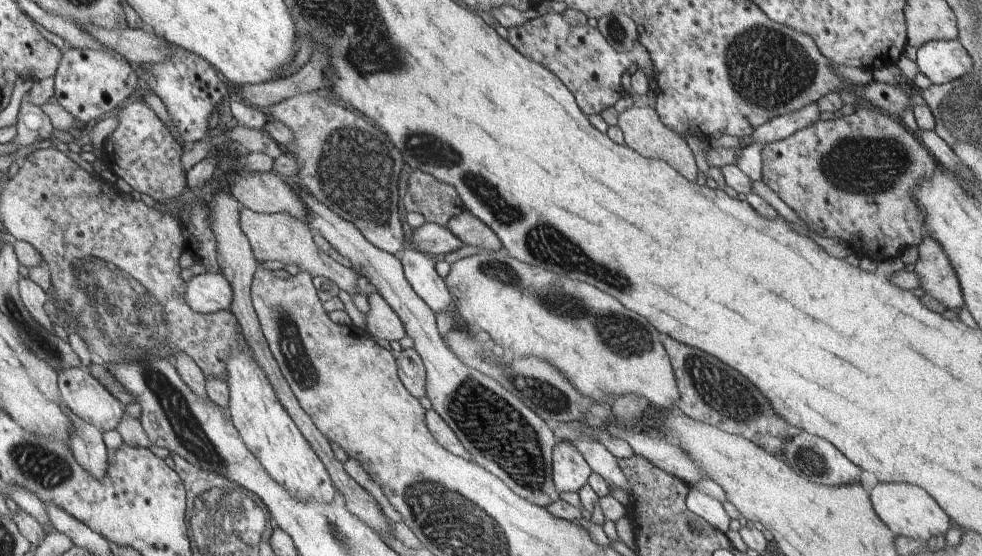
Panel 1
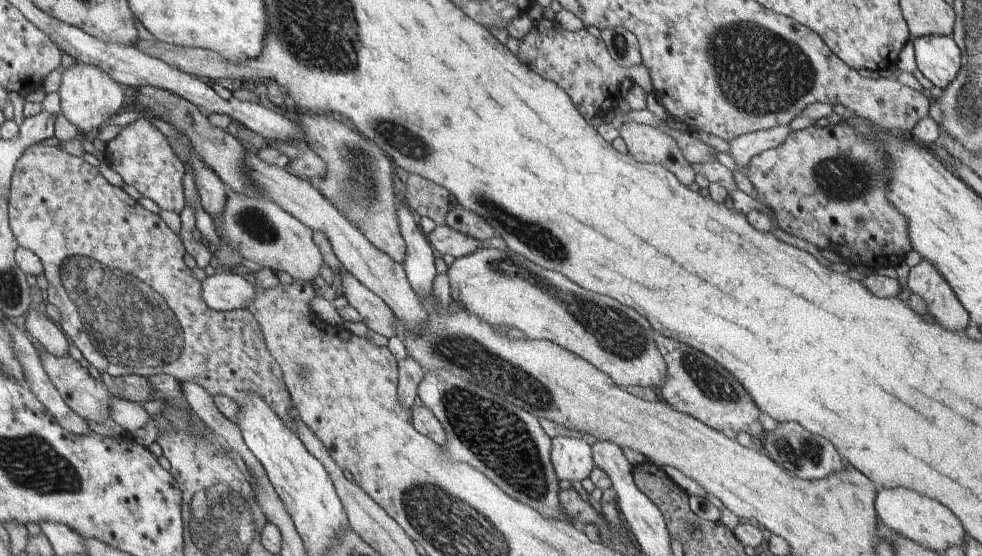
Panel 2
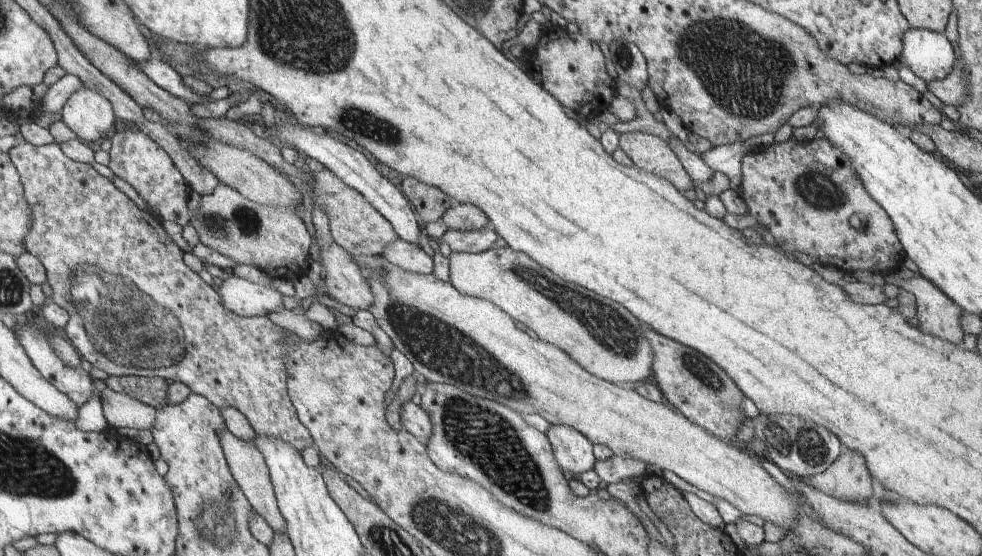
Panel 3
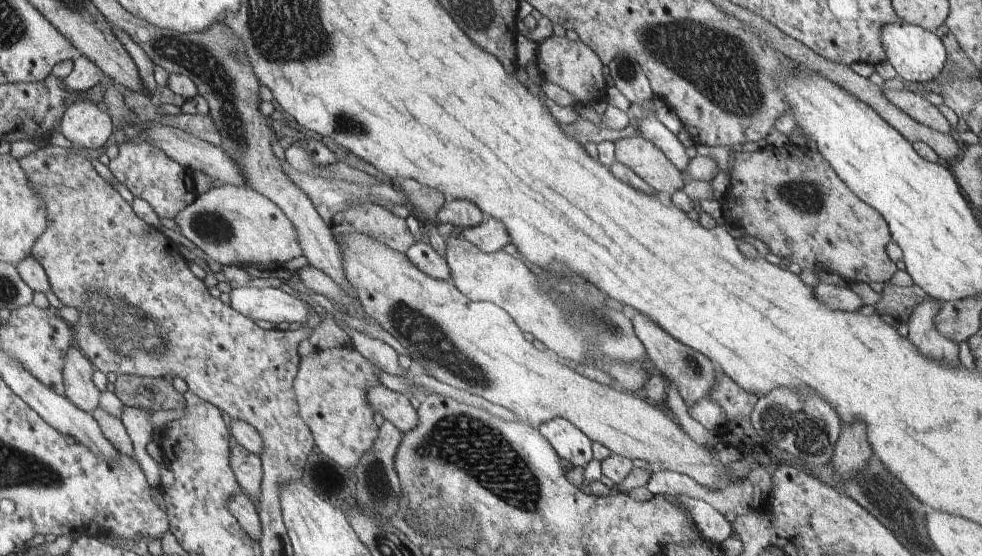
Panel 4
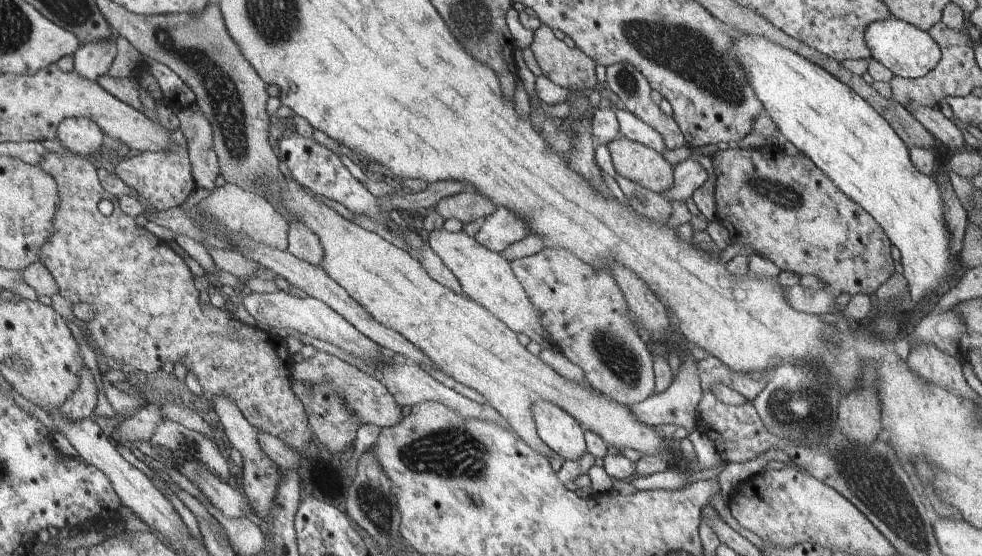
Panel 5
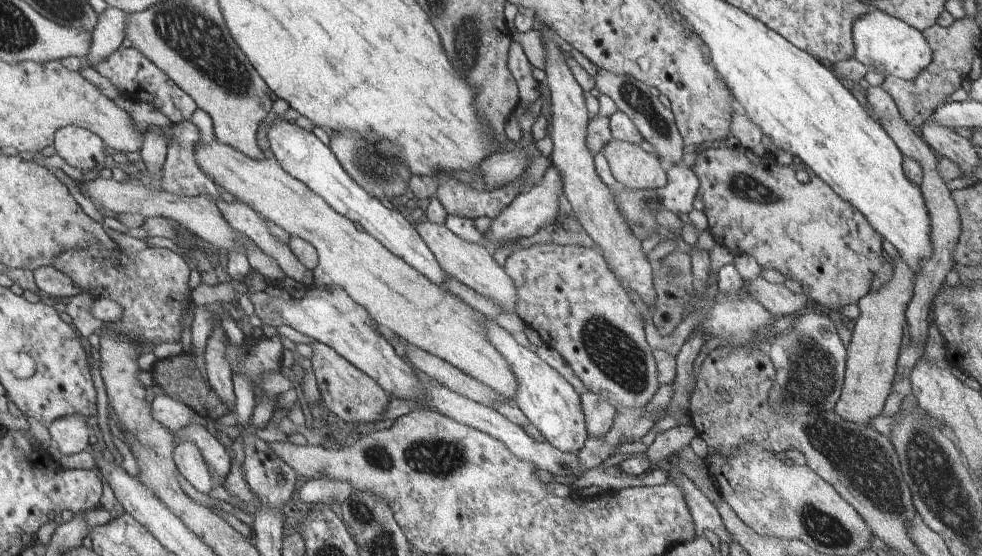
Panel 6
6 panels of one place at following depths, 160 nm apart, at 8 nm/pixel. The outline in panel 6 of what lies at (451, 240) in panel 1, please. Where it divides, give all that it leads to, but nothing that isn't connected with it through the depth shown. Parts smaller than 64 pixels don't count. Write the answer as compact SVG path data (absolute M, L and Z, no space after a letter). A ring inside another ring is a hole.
M551 165L545 168L540 182L529 187L524 193L518 195L512 204L509 204L493 219L490 230L484 235L489 241L502 244L504 241L519 239L523 236L534 236L538 230L547 225L554 225L560 213L560 196L563 194L563 180L559 170Z

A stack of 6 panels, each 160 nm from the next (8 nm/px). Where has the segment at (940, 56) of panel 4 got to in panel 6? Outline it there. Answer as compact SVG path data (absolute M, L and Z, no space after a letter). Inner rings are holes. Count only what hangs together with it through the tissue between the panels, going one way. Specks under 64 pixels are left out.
M869 6L866 14L854 21L852 32L854 43L852 58L883 76L892 75L896 79L914 80L932 60L931 48L919 30L879 8Z

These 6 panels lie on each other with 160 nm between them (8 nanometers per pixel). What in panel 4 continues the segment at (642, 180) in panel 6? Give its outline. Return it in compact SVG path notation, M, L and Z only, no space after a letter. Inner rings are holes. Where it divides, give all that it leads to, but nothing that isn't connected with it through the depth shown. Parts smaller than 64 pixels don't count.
M642 135L618 139L615 144L616 161L631 168L642 180L664 197L682 190L683 172L668 160L655 144Z

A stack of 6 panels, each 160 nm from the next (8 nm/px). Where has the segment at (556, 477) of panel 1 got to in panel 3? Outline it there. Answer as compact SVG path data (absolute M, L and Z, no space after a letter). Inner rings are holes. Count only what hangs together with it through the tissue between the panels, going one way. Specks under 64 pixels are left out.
M551 424L545 435L563 471L580 474L594 468L597 463L593 453L594 444L581 432L565 424Z

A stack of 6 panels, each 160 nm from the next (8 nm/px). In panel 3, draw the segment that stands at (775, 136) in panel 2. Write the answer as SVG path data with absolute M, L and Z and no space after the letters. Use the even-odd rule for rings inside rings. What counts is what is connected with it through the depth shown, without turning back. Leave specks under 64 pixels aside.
M745 142L715 146L700 155L700 158L714 173L722 173L730 178L730 188L738 190L740 186L741 160L748 154Z

